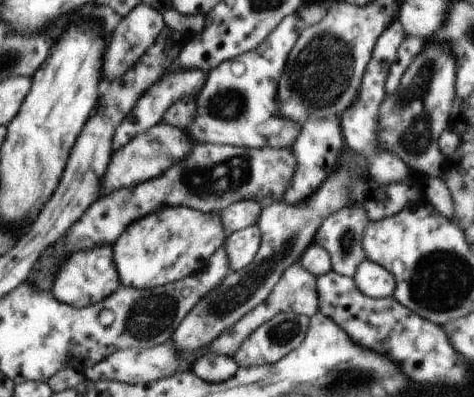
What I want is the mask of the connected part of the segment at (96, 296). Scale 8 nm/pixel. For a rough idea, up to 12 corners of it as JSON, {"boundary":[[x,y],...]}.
{"boundary":[[112,247],[61,261],[50,292],[82,308],[121,285]]}

